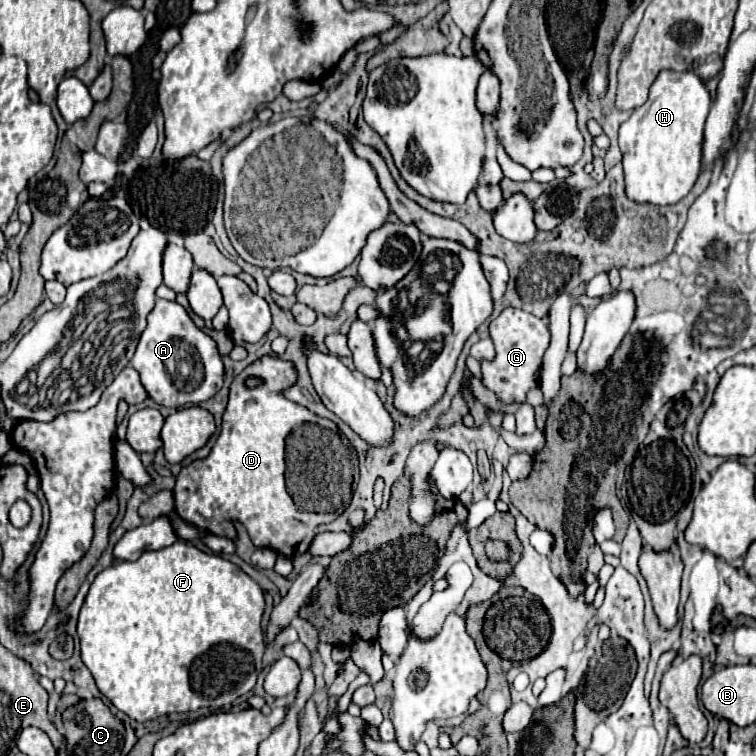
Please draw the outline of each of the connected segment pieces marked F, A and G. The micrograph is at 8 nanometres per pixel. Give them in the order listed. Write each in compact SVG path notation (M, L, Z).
M176 540L176 544L162 548L162 550L148 550L144 552L136 562L118 562L106 570L102 570L96 580L90 584L88 596L82 604L80 610L80 620L78 620L78 636L80 636L80 648L82 648L82 662L88 666L92 672L98 690L126 716L130 716L136 722L146 722L146 720L156 720L160 716L172 714L172 712L194 712L200 708L212 708L218 710L224 704L234 702L236 698L248 694L256 678L263 669L263 656L266 646L264 646L264 636L260 620L264 612L264 592L262 588L236 564L232 564L226 558L220 558L216 554L206 554L192 546L190 542Z
M156 300L130 364L138 370L148 396L168 408L200 404L212 398L224 384L224 364L216 342L194 324L176 300Z
M506 308L496 320L490 322L490 338L496 346L494 360L482 360L482 386L498 396L502 404L526 402L526 394L540 386L538 370L542 366L542 356L550 342L548 326L542 318L530 312Z

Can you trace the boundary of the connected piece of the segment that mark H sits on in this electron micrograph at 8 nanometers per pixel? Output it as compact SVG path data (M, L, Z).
M662 70L656 82L650 88L650 96L646 104L636 108L632 116L620 126L618 144L622 150L624 164L624 180L626 180L626 196L638 204L656 204L668 206L680 202L694 186L700 174L700 150L702 150L702 130L710 110L710 94L704 82L694 72L674 72Z

